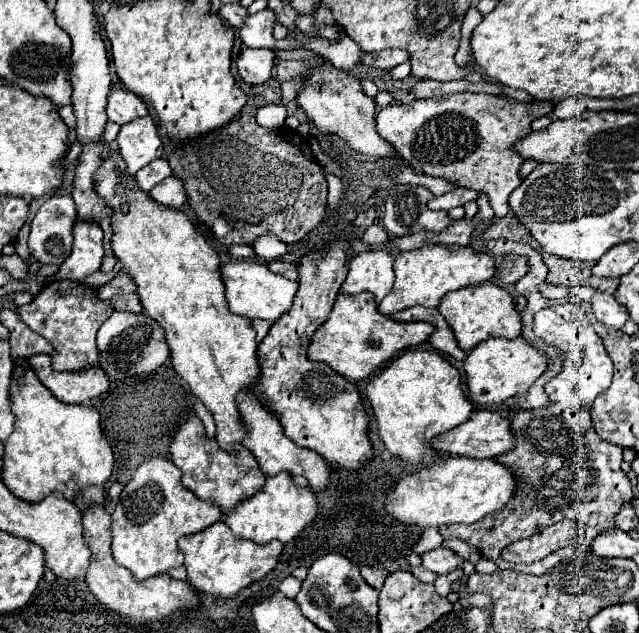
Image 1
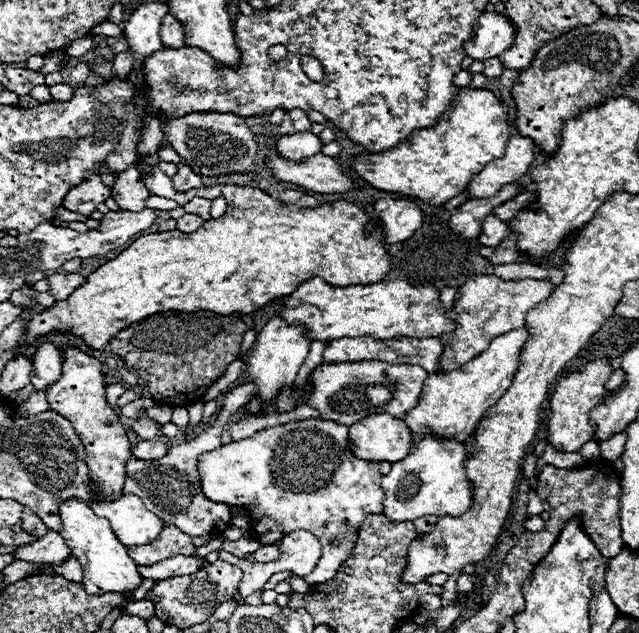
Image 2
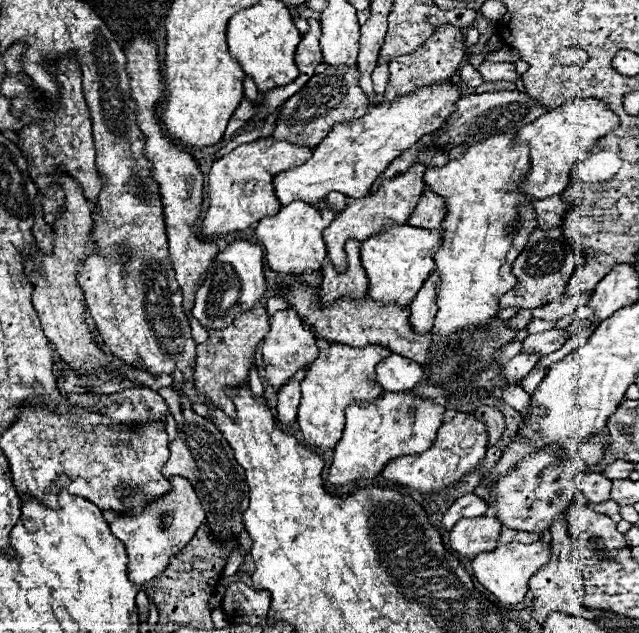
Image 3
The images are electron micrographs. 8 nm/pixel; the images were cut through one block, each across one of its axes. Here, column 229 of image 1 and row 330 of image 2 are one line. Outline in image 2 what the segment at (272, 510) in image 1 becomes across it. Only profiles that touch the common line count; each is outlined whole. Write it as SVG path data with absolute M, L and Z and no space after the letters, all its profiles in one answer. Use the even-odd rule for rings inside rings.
M526 328L506 332L496 340L492 340L490 346L480 356L462 364L458 370L430 374L422 384L418 404L404 414L402 418L404 424L408 424L408 428L422 438L436 434L436 436L466 442L474 434L478 422L482 420L482 414L490 406L494 406L498 398L508 390L514 372L518 368L520 350L526 338L528 338Z

